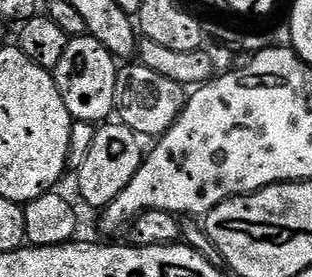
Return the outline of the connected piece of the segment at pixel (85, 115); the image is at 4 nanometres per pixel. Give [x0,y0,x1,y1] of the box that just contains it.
[54,35,117,125]

